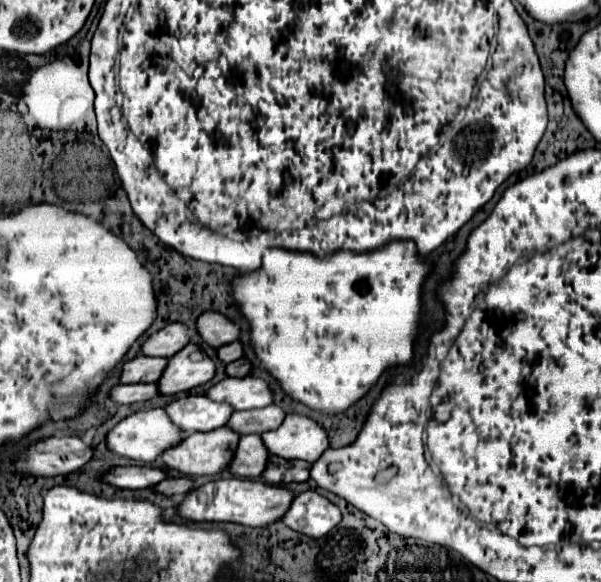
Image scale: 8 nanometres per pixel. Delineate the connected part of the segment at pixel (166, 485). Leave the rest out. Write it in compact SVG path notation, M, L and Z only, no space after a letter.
M168 478L164 482L160 482L160 486L154 488L156 492L162 492L166 496L174 496L174 494L186 494L190 490L194 490L194 482L190 478Z

